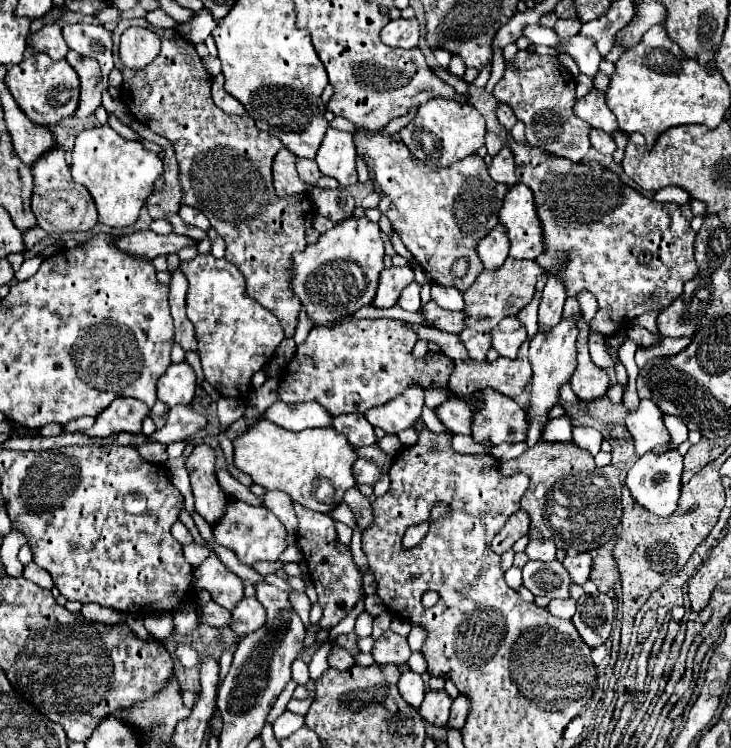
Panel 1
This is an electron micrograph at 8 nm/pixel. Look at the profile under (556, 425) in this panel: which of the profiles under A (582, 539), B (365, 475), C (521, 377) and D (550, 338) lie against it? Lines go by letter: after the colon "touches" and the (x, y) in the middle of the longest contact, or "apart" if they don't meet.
A: touches (555, 442)
B: apart
C: apart
D: touches (542, 430)

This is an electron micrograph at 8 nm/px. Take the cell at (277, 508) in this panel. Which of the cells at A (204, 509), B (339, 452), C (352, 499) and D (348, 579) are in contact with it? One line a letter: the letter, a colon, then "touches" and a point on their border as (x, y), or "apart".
A: apart
B: touches (283, 492)
C: apart
D: touches (296, 518)

